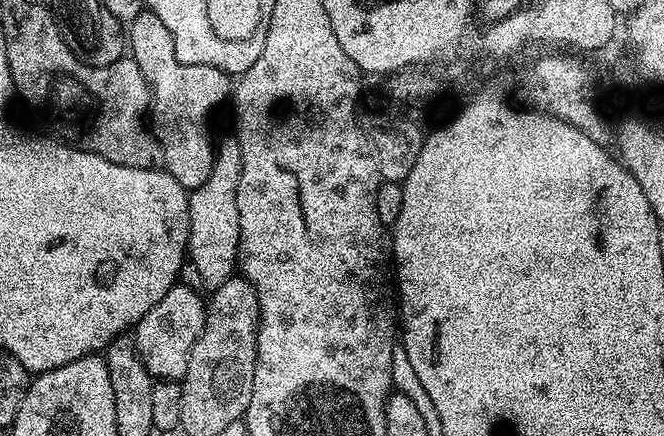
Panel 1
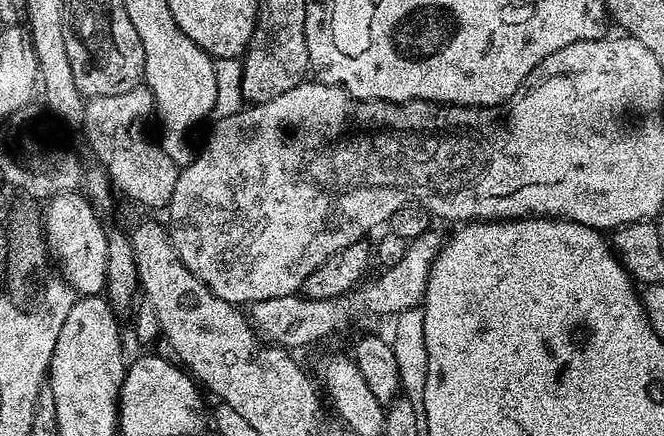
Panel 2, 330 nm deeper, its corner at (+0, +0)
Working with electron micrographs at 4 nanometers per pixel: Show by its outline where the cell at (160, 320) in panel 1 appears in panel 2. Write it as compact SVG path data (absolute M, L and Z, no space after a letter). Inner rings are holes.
M429 230L409 243L406 256L398 266L383 269L381 276L366 288L361 287L347 296L339 296L333 300L311 300L303 294L266 299L251 305L250 323L269 345L285 350L297 350L296 348L316 344L340 331L347 326L348 319L359 312L368 311L372 316L395 317L408 308L417 307L423 301L430 270L441 247L442 236L439 236L436 230Z

